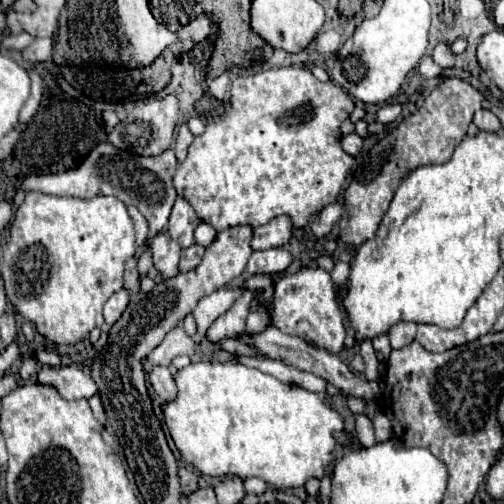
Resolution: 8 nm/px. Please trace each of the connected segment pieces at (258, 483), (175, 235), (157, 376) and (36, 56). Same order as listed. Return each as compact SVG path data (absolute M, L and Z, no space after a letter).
M245 478L243 484L245 484L245 492L251 494L263 494L267 490L267 484L261 478Z
M179 196L175 200L175 206L171 210L171 216L169 216L169 224L167 224L167 232L171 234L171 238L181 246L181 248L187 248L191 246L195 240L193 240L193 230L195 226L199 224L201 220L197 218L195 210L191 208L191 204Z
M155 366L149 374L149 382L151 382L151 386L155 388L155 392L159 394L159 398L163 402L169 402L177 396L177 386L175 386L175 380L173 380L169 368Z
M35 38L23 50L23 56L25 56L25 60L29 60L33 64L45 62L45 60L51 60L51 48L53 48L53 40L51 38Z

